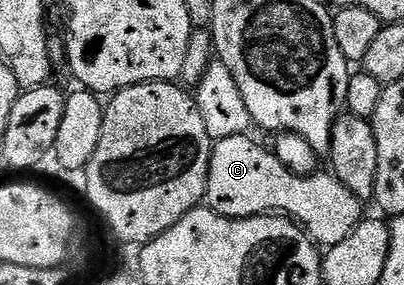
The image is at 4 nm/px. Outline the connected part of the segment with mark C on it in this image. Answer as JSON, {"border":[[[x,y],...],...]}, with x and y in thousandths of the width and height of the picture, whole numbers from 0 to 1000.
{"border":[[[604,470],[530,495],[507,691],[517,726],[582,772],[604,772],[609,758],[708,751],[802,874],[854,849],[901,768],[901,705],[886,702],[827,611],[738,618],[705,596],[668,516],[649,519],[616,481]]]}

